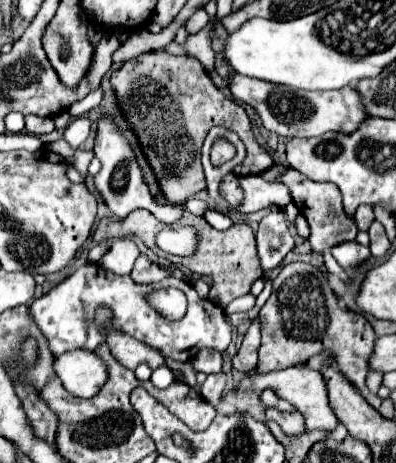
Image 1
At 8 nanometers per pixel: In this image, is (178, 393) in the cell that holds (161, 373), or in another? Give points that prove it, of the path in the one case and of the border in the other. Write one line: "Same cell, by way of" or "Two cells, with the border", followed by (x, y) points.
Two cells, with the border (152, 383), (155, 388), (166, 390), (167, 388), (169, 388), (169, 386), (171, 386), (171, 384), (173, 384), (173, 382), (176, 381)

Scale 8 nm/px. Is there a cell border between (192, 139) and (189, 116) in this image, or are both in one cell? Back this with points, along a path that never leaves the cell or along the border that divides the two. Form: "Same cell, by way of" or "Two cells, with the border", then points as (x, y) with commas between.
Same cell, by way of (190, 128)

